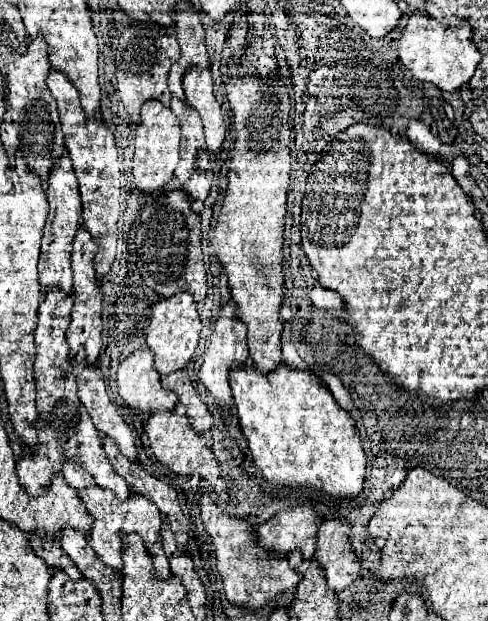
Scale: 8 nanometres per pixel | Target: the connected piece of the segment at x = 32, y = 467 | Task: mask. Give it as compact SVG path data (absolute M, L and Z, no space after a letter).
M47 291L43 303L39 305L39 325L35 329L37 353L33 365L35 387L37 387L37 411L39 411L39 419L37 419L39 447L37 447L37 455L23 453L23 459L17 465L19 483L29 497L41 497L49 491L51 479L61 473L63 463L71 461L79 467L85 467L85 471L93 475L95 483L99 483L99 487L103 489L109 489L115 495L115 499L125 501L127 495L131 495L129 485L123 477L119 477L113 471L103 451L99 433L91 417L87 415L87 409L83 407L83 403L79 403L77 397L77 383L69 359L69 347L65 341L71 307L73 307L73 297L63 295L61 291Z

